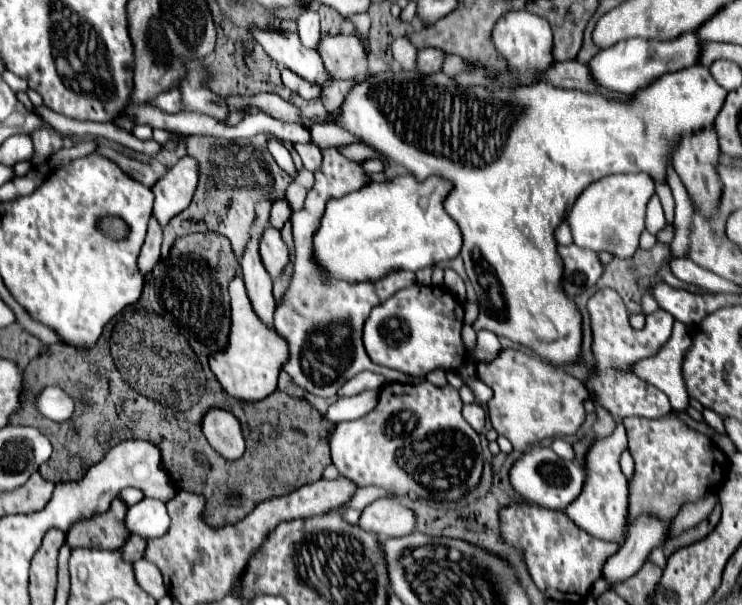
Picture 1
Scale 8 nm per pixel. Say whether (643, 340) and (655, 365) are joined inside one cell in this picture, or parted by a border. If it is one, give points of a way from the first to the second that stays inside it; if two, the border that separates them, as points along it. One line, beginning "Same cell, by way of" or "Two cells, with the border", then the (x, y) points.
Two cells, with the border (634, 365), (637, 364), (640, 360), (643, 360), (644, 358), (649, 358), (650, 356), (657, 354), (658, 350), (666, 342)

